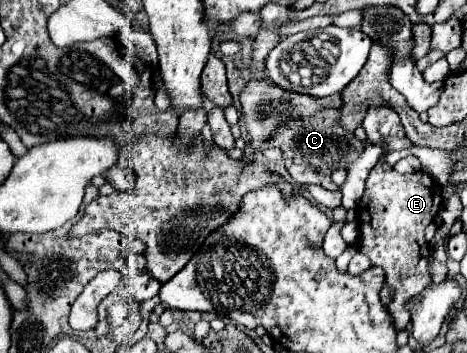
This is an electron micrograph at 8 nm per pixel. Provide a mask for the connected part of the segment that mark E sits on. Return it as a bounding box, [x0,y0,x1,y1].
[359,163,443,329]

